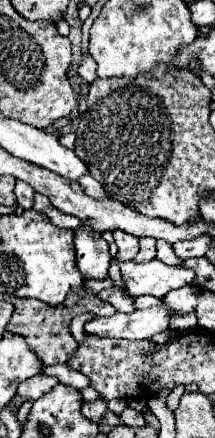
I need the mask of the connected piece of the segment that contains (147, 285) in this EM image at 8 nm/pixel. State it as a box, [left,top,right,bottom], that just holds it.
[118,260,194,296]

